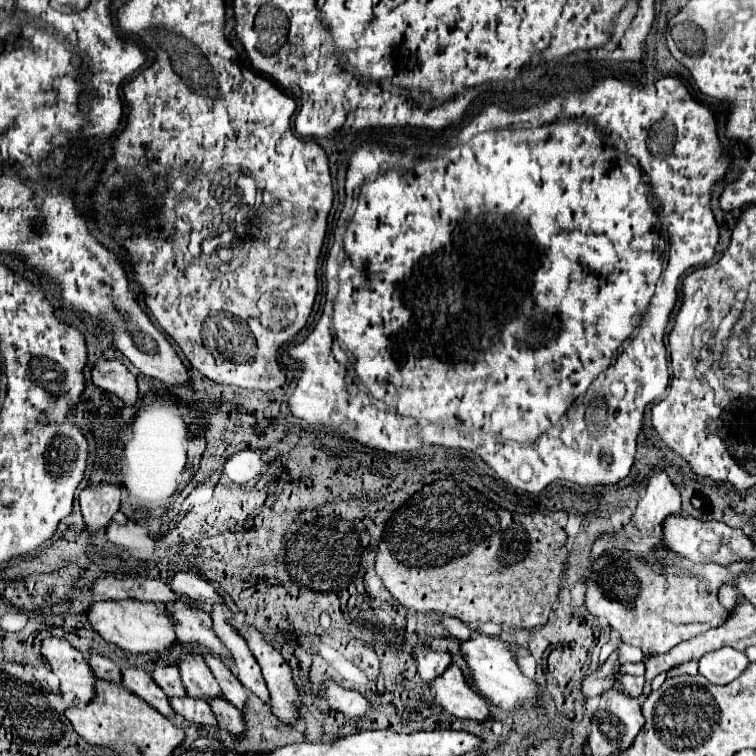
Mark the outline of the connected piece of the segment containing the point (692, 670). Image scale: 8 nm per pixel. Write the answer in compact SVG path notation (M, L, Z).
M697 661L683 663L671 671L667 671L667 677L677 677L677 675L695 675L697 673Z

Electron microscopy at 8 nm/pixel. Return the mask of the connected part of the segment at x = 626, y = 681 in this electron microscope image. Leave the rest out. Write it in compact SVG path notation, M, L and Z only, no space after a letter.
M621 675L619 677L619 689L625 695L631 695L631 697L639 697L641 695L643 683L645 683L643 677L633 677L633 675Z

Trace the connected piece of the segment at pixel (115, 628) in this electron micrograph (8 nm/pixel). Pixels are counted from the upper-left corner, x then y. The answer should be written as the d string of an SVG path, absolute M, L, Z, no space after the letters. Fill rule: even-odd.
M97 601L93 603L91 611L87 613L93 629L109 643L115 643L127 653L139 655L139 653L149 653L149 655L165 655L173 645L177 645L177 635L175 635L175 619L163 605L155 603L139 603L139 601Z

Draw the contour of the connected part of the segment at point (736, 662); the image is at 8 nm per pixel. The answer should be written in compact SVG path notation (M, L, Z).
M721 647L719 651L711 651L711 655L703 655L703 659L699 661L699 675L715 685L725 685L737 679L747 665L749 659L743 651Z

